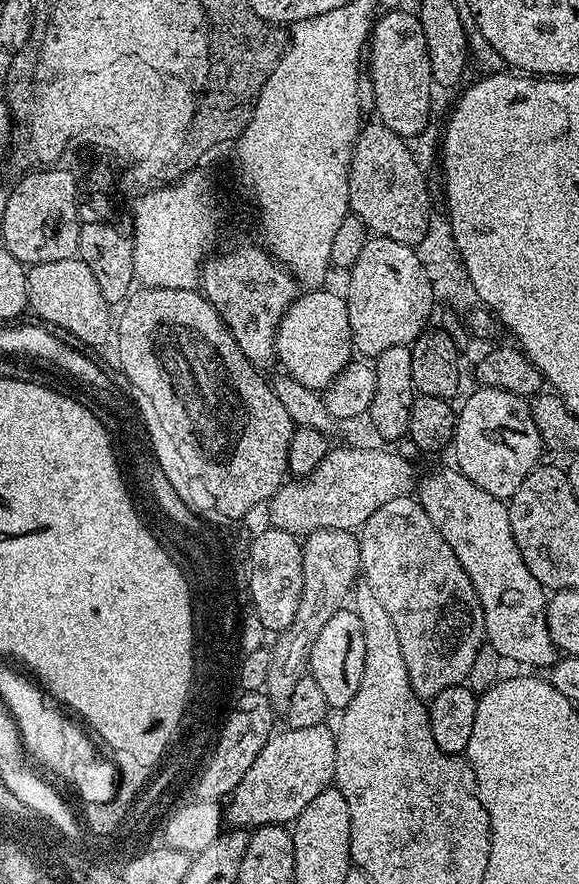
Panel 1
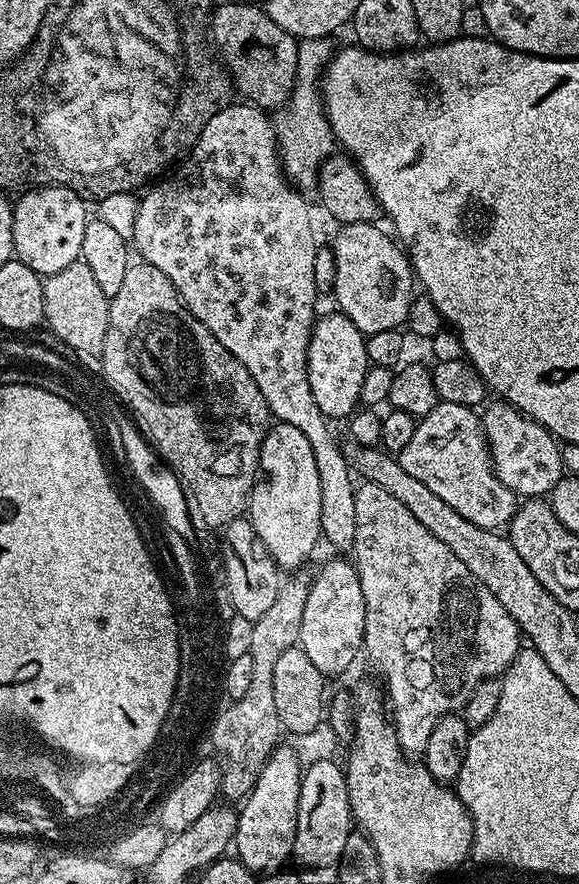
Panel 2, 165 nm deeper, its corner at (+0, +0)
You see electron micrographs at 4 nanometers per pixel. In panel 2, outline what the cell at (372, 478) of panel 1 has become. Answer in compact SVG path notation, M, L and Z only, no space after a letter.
M440 400L430 410L430 414L419 417L414 438L406 442L406 446L398 453L402 470L413 478L418 478L442 498L442 502L449 504L462 518L474 522L474 526L482 526L493 530L503 529L512 521L512 516L518 507L518 497L501 482L492 468L492 456L488 452L488 439L484 437L484 425L475 407L459 405L457 403Z

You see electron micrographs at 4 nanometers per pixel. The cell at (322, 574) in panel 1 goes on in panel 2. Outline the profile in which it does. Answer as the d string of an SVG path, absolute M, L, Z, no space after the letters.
M300 570L281 583L278 590L278 598L274 598L274 606L262 614L262 618L252 621L252 633L250 634L250 650L248 657L252 665L250 666L250 686L246 689L246 694L238 698L235 702L229 703L221 708L217 714L214 726L210 730L210 737L216 742L216 748L220 749L221 755L224 756L225 778L224 790L220 794L225 801L240 802L251 792L253 786L258 782L262 774L262 766L270 758L270 754L281 743L282 729L278 710L274 707L274 666L278 662L278 657L291 648L297 647L302 630L302 610L306 610L306 594L310 594L312 585L309 573Z

